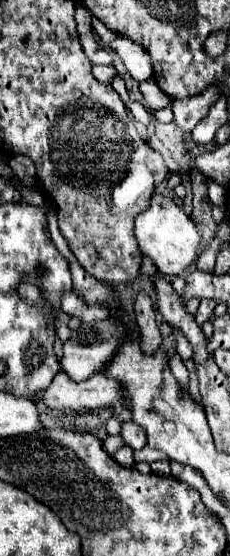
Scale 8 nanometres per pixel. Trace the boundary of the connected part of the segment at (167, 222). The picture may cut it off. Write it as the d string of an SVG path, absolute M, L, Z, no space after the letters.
M155 193L151 197L149 207L135 217L135 237L141 253L147 255L155 263L157 271L163 273L165 277L181 275L197 259L201 241L195 223L183 213L181 207L175 205L171 197L165 197L161 193Z

